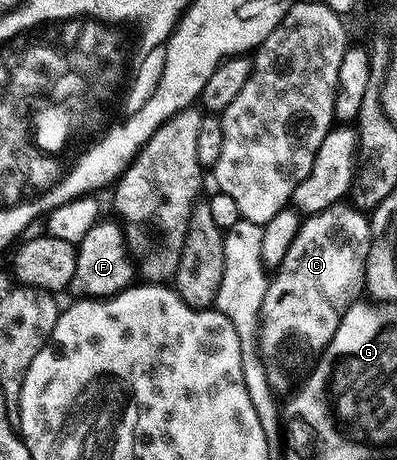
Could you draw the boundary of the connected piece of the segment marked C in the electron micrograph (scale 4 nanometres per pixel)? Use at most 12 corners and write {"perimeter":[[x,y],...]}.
{"perimeter":[[369,218],[301,220],[271,274],[258,352],[305,376],[365,292]]}

